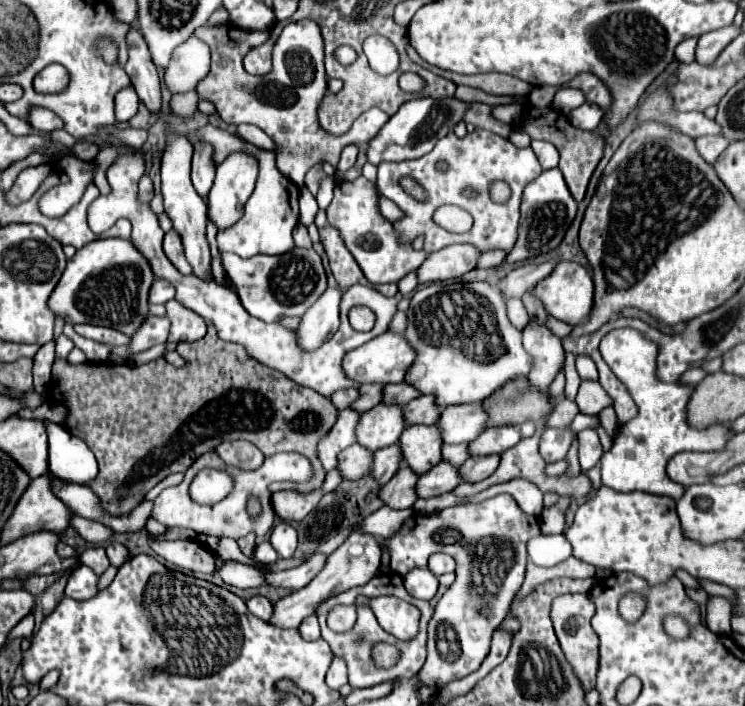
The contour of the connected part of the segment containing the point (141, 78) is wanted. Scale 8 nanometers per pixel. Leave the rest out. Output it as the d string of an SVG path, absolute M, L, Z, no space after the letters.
M131 27L127 43L129 43L129 61L125 63L125 73L131 77L131 83L139 99L147 105L147 109L151 113L159 113L161 111L159 75L151 61L151 55L147 53L147 43L143 41L139 29Z

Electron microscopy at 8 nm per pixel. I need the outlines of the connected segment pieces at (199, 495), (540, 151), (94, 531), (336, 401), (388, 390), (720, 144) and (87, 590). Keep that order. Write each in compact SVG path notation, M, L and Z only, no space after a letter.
M201 469L191 487L189 487L189 495L193 501L201 503L201 505L215 505L221 499L227 497L227 493L233 491L233 477L227 471L219 471L219 469Z
M531 141L531 149L539 157L539 163L543 169L553 169L559 163L559 151L555 147L549 147L547 141Z
M75 517L75 529L79 531L79 535L85 541L89 541L93 545L105 545L113 535L113 531L109 527L89 521L89 519L83 519L83 517Z
M345 389L345 391L335 393L335 397L333 397L331 401L333 401L333 405L335 405L337 409L347 409L347 407L351 407L351 403L357 401L357 399L359 399L359 391L357 391L357 389Z
M395 383L395 385L385 385L385 399L383 403L399 403L399 405L407 405L409 401L413 401L415 397L419 397L421 393L407 383Z
M705 135L705 137L697 137L695 139L695 145L697 145L697 151L699 155L709 161L709 163L715 163L717 157L729 147L727 141L723 141L721 135Z
M79 565L67 581L65 595L75 599L75 601L87 601L99 593L97 585L99 585L99 575L95 575L89 567Z

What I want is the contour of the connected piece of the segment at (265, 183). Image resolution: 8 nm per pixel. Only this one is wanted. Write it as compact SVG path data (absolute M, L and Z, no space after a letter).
M205 125L201 129L197 129L205 141L211 141L211 145L215 145L215 163L223 161L223 157L227 157L227 153L231 151L249 151L255 153L259 157L259 181L255 185L253 195L249 197L247 205L245 205L245 213L243 217L233 225L227 227L223 231L217 233L217 245L221 253L235 253L239 257L253 257L253 255L281 255L287 253L293 247L293 227L297 225L299 219L299 189L295 183L287 181L287 177L283 177L283 173L279 173L277 165L275 165L275 153L273 151L265 151L265 149L257 149L255 145L243 143L239 141L235 135L217 129L213 125Z

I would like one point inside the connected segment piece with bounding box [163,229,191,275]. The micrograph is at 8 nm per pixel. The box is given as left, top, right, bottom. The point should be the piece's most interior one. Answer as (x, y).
(172, 244)

